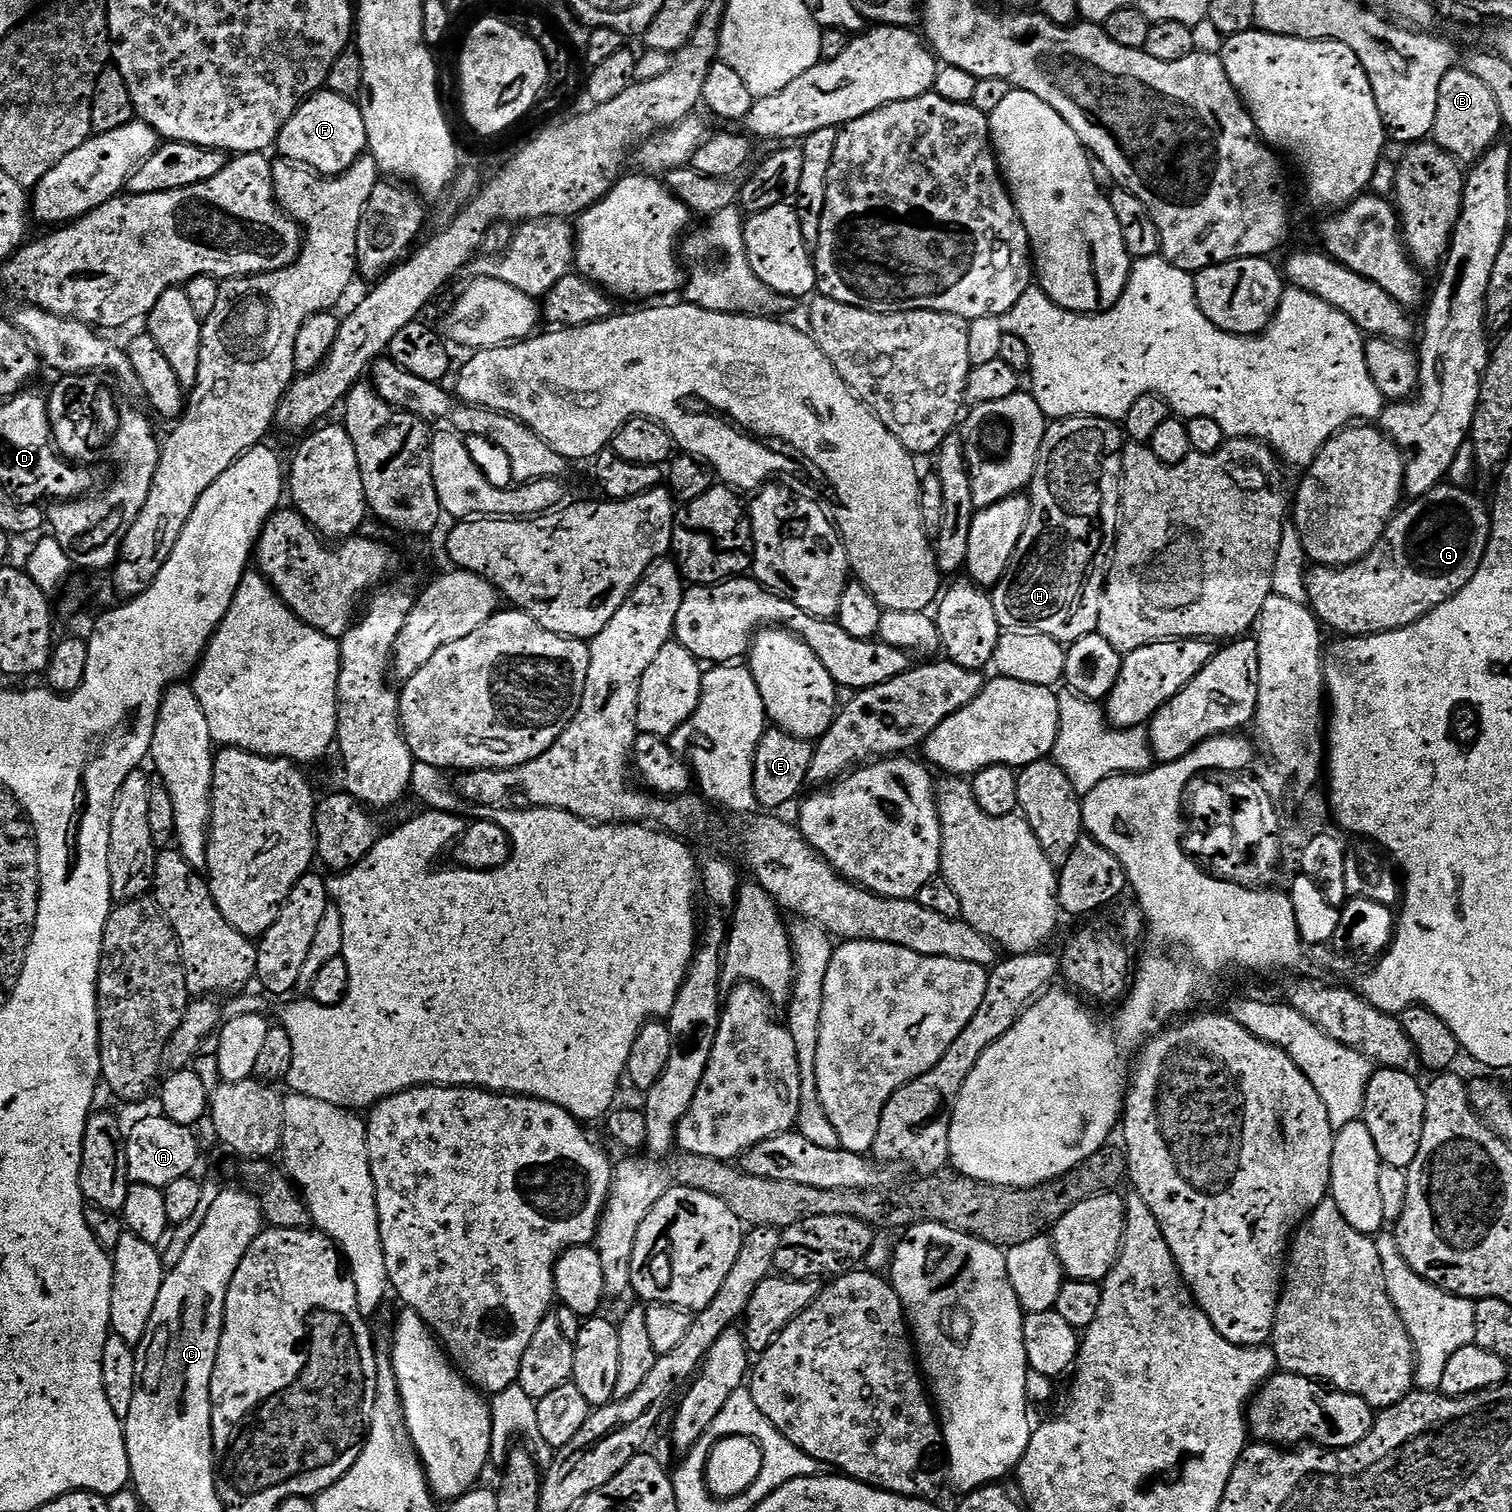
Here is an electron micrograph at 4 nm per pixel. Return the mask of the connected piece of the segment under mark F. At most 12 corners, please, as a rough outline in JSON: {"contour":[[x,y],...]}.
{"contour":[[315,92],[282,126],[283,159],[343,176],[368,152],[359,103]]}

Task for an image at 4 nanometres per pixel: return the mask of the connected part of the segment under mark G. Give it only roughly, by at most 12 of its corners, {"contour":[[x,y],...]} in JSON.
{"contour":[[1445,482],[1374,550],[1304,576],[1344,638],[1402,630],[1474,578],[1486,500]]}

